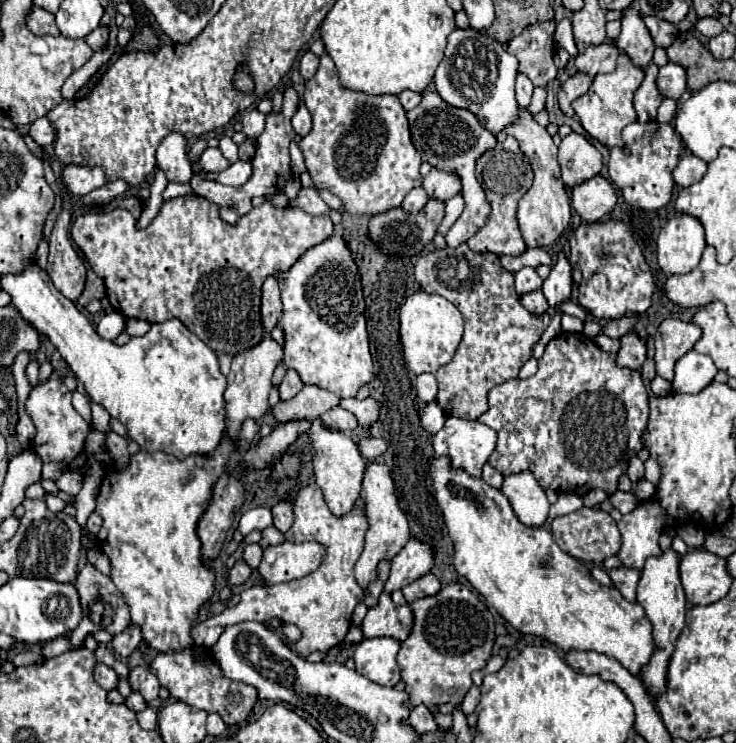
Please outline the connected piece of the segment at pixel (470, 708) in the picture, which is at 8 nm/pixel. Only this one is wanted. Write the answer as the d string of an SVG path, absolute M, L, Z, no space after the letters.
M473 685L473 687L469 689L469 693L465 695L463 703L461 703L461 711L463 711L465 715L469 715L469 713L473 713L473 711L475 711L477 703L479 703L479 687L477 687L477 685Z

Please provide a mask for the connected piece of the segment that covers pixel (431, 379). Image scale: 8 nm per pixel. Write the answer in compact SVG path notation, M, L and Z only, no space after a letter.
M423 373L417 377L417 397L423 403L431 403L437 399L437 379L433 373Z

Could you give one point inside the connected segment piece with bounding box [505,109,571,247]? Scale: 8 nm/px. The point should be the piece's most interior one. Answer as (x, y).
(544, 211)

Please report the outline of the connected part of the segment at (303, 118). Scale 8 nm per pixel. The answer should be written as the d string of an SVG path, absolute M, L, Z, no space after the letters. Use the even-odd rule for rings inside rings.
M303 103L299 105L297 113L293 115L293 129L299 137L305 137L311 131L311 115Z

